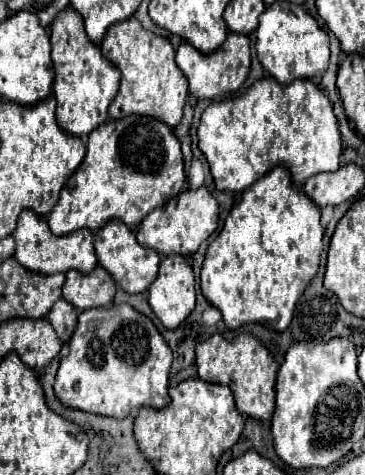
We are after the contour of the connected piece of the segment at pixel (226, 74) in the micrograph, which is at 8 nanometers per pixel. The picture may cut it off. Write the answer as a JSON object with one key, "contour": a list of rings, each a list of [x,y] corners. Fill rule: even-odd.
{"contour":[[[231,32],[227,36],[227,40],[223,42],[223,46],[211,54],[201,54],[191,44],[183,42],[177,50],[177,66],[185,74],[185,78],[189,82],[189,92],[195,98],[215,98],[215,96],[221,96],[227,92],[235,92],[241,88],[241,84],[245,82],[245,78],[249,74],[249,66],[251,66],[249,38]]]}

